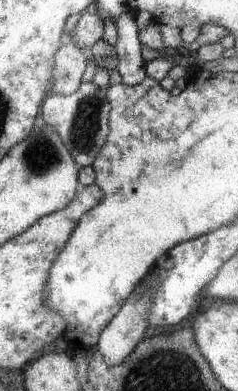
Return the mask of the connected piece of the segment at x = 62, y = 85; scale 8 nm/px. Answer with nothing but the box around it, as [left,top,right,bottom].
[49,40,87,96]

